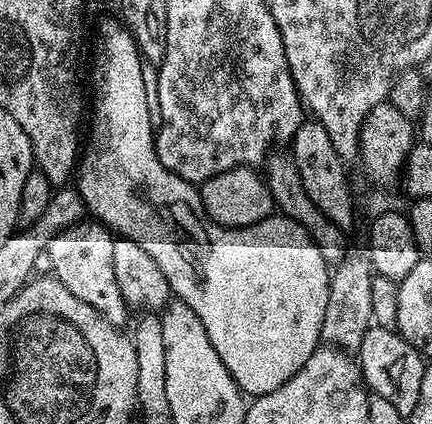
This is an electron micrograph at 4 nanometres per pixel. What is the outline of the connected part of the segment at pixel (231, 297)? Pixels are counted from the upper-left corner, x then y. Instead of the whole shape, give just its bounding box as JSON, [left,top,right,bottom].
[75,19,331,398]

